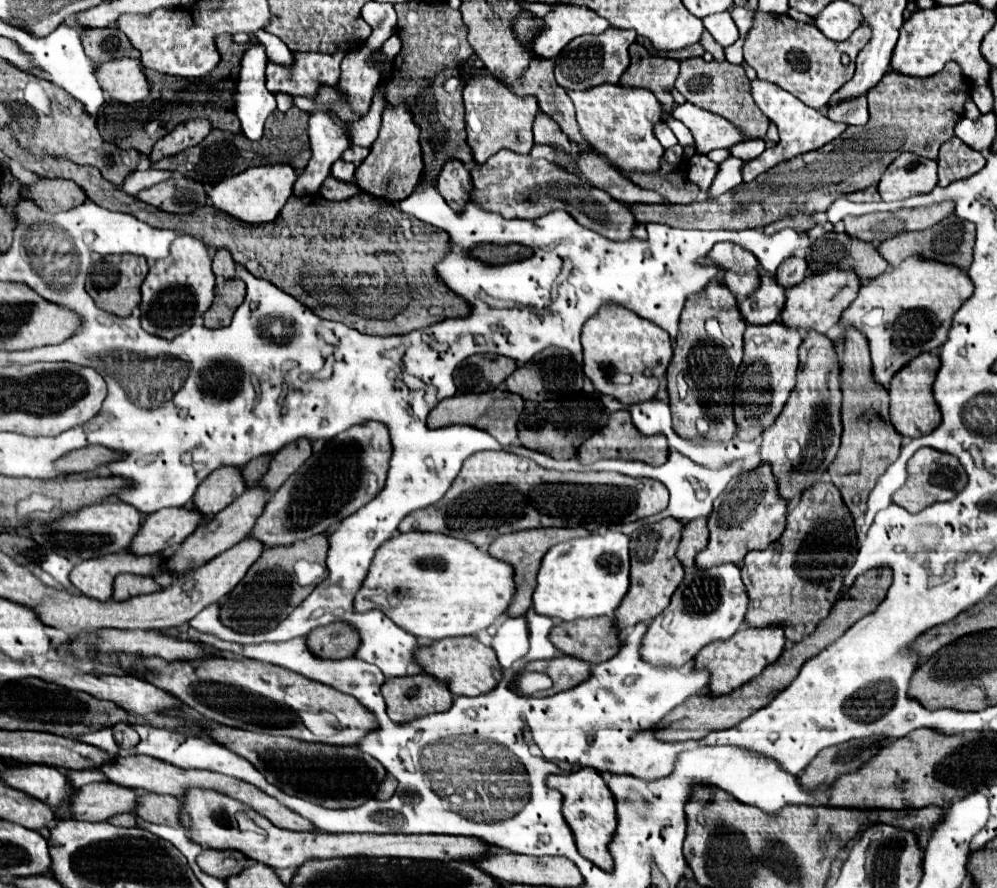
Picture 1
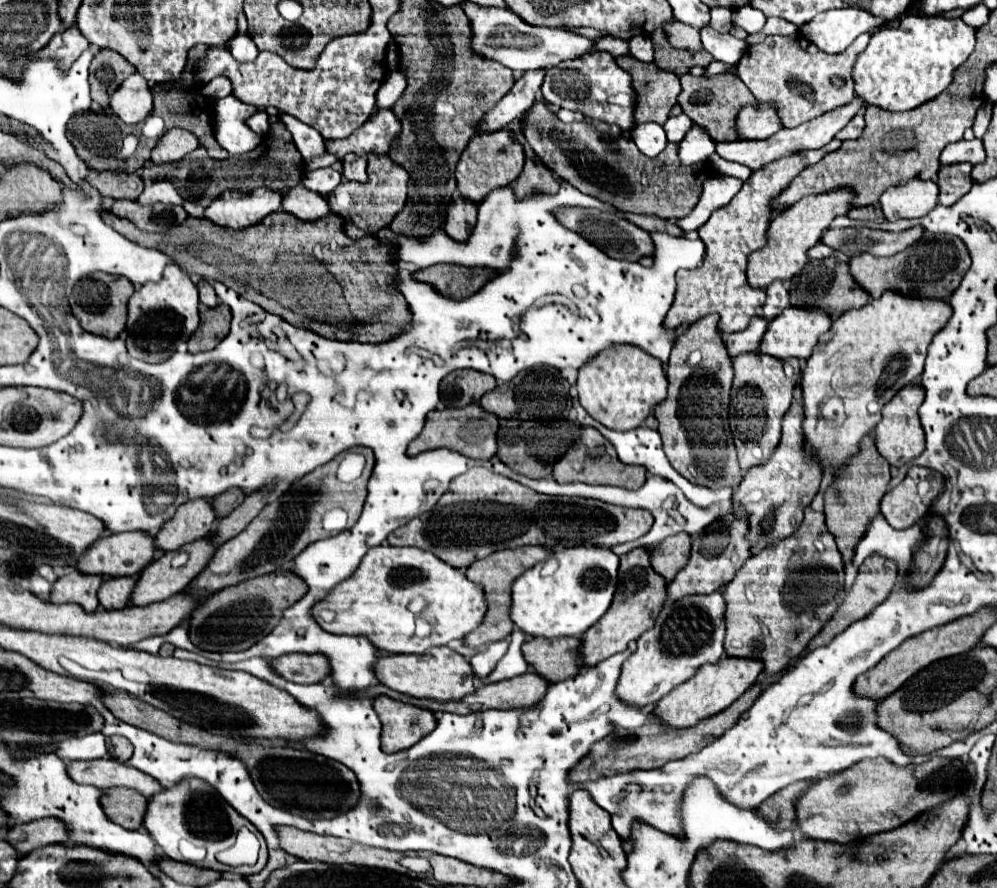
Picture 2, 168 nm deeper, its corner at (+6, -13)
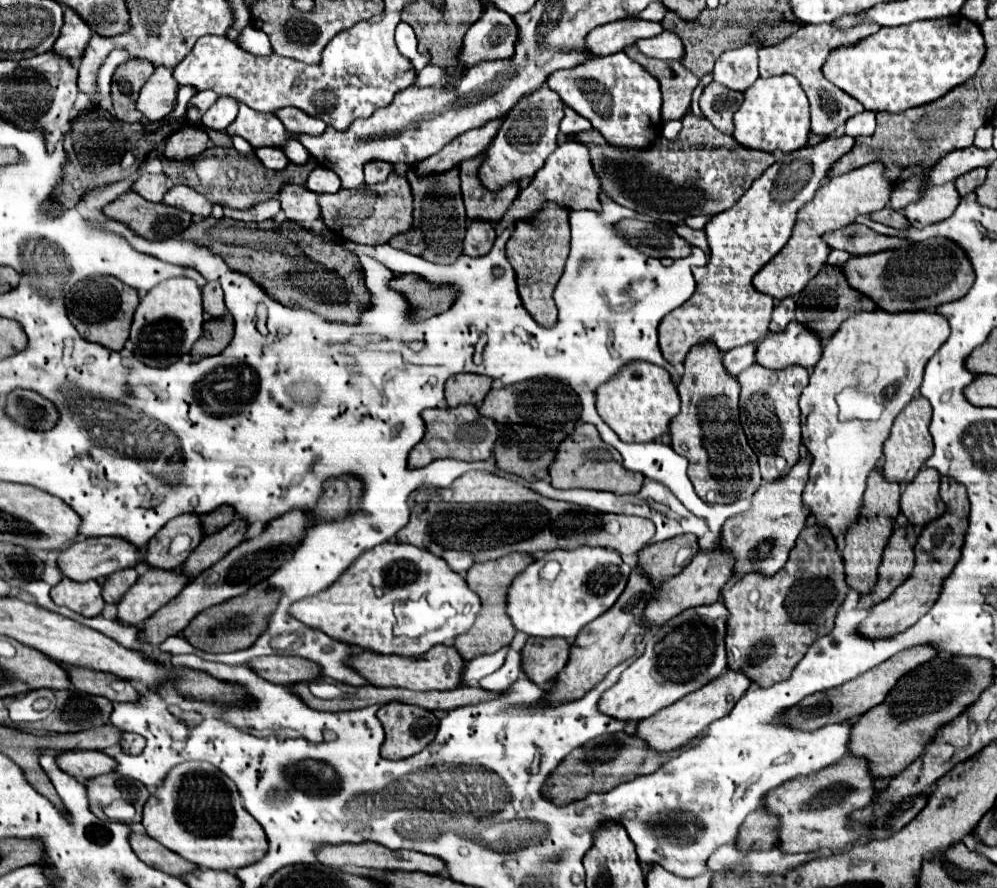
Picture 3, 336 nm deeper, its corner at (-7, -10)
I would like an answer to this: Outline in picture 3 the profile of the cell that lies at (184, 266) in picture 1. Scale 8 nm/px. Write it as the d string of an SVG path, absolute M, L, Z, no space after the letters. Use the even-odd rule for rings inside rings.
M176 277L156 285L140 301L134 313L130 331L132 353L148 367L168 367L176 363L182 355L190 351L194 341L202 335L202 313L202 291L196 281L188 277Z

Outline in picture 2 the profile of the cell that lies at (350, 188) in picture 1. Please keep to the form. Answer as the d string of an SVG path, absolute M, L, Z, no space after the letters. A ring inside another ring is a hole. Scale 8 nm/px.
M303 184L291 188L283 196L283 210L295 214L303 221L313 221L327 216L330 213L329 202L325 196L307 190Z

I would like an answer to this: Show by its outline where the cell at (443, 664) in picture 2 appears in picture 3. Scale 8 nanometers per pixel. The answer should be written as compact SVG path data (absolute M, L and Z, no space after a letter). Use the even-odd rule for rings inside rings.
M436 645L420 657L378 655L372 651L362 651L362 653L354 653L348 665L374 687L402 687L412 691L448 691L460 687L460 671L464 667L464 659L454 647Z

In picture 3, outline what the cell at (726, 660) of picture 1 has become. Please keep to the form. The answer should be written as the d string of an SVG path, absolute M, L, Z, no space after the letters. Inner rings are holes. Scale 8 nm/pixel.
M726 671L720 675L720 679L714 679L708 687L694 691L692 695L686 695L684 699L676 701L672 707L666 707L664 711L658 711L652 719L644 719L636 725L636 735L658 753L672 751L678 747L688 745L694 737L698 737L712 721L722 719L732 711L736 701L744 695L744 691L750 687L750 679L746 675L740 675L736 671Z

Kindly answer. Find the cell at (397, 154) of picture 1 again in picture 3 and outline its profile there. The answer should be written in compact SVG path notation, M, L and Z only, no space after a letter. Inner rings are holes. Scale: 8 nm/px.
M392 173L384 181L384 193L368 193L356 189L340 189L332 195L320 195L320 217L328 231L340 231L340 239L352 241L356 245L382 245L394 235L406 233L412 227L412 193L406 177Z

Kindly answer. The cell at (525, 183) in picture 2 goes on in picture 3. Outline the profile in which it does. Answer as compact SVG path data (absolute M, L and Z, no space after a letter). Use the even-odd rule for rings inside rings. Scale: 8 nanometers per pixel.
M548 203L548 207L544 207L544 211L536 215L536 223L518 223L512 231L512 237L506 243L506 257L516 273L520 299L526 311L542 327L552 327L556 323L558 311L556 311L552 293L562 275L568 251L570 251L568 211L564 211L562 207L556 207L556 203Z

